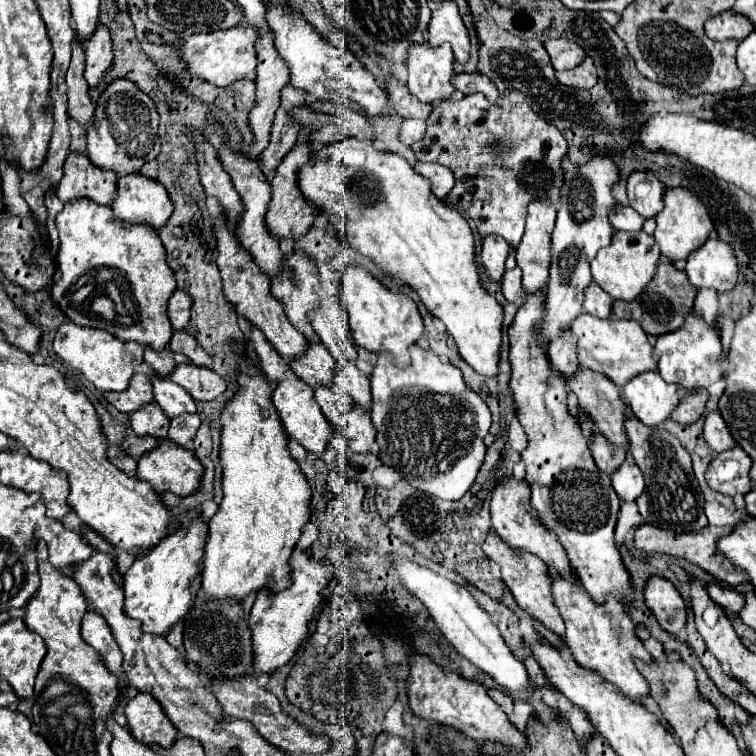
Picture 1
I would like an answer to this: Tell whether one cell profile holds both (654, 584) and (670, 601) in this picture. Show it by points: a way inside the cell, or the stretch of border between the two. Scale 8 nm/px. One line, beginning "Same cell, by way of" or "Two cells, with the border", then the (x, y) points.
Same cell, by way of (659, 595)

